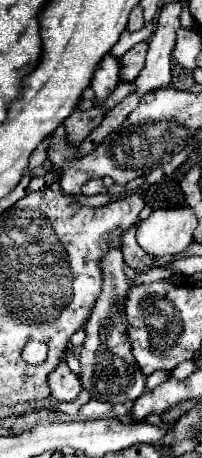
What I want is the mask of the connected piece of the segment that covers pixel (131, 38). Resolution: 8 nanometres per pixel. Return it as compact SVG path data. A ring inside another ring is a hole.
M147 23L141 31L135 31L135 33L123 31L121 37L119 37L119 41L117 41L115 47L111 49L111 53L113 53L115 57L125 55L133 45L137 45L137 43L141 43L141 41L147 41L147 39L153 35L153 31L155 31L155 25L153 25L153 23Z

